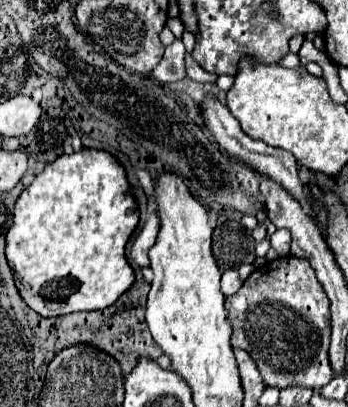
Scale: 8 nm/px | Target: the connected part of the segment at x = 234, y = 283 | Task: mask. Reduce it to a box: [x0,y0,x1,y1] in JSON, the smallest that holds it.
[221,269,243,297]

